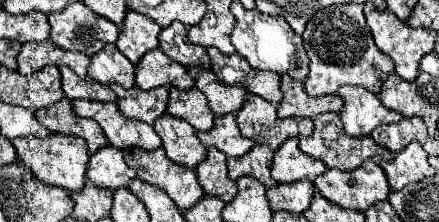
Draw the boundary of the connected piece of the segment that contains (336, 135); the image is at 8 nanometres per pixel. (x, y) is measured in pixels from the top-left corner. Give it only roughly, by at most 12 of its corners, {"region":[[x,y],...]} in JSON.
{"region":[[335,113],[313,119],[299,149],[329,169],[353,171],[369,157],[393,159],[371,137],[349,137]]}

